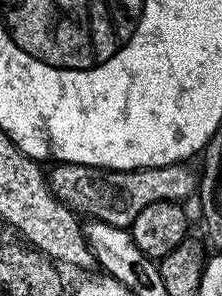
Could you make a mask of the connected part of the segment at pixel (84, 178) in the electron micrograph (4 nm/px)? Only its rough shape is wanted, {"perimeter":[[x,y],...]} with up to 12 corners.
{"perimeter":[[58,162],[54,195],[129,229],[144,206],[185,202],[200,176],[183,162],[112,172]]}

